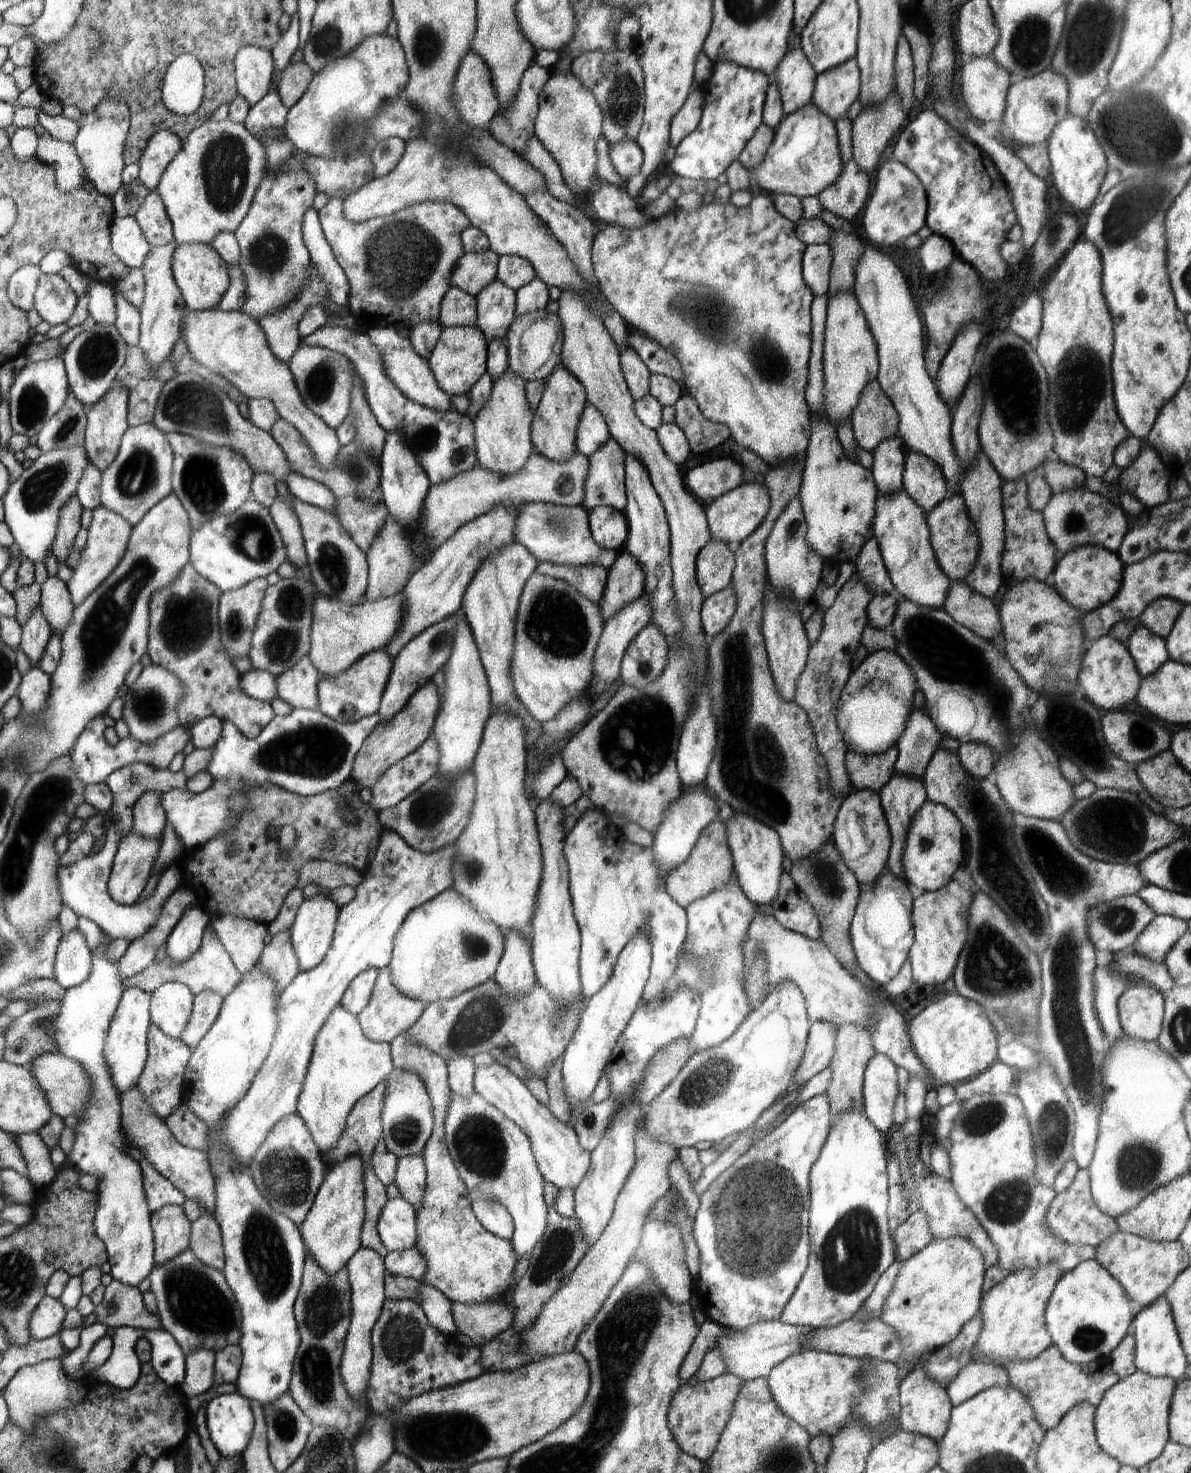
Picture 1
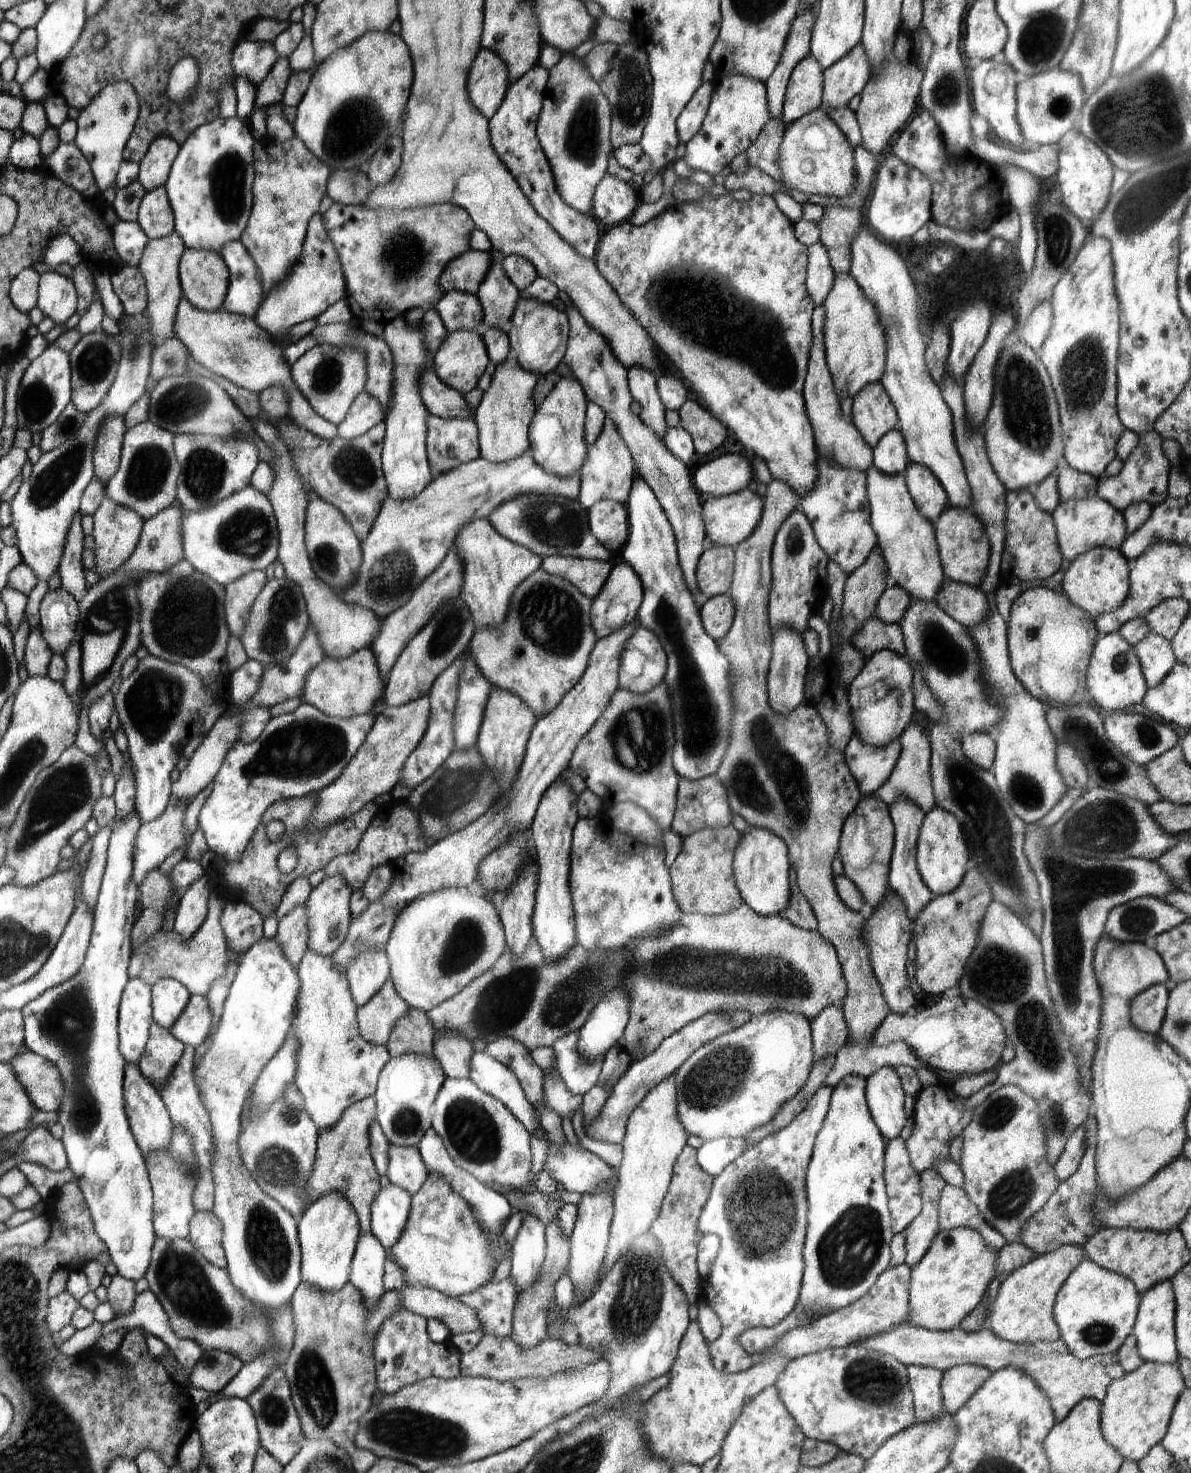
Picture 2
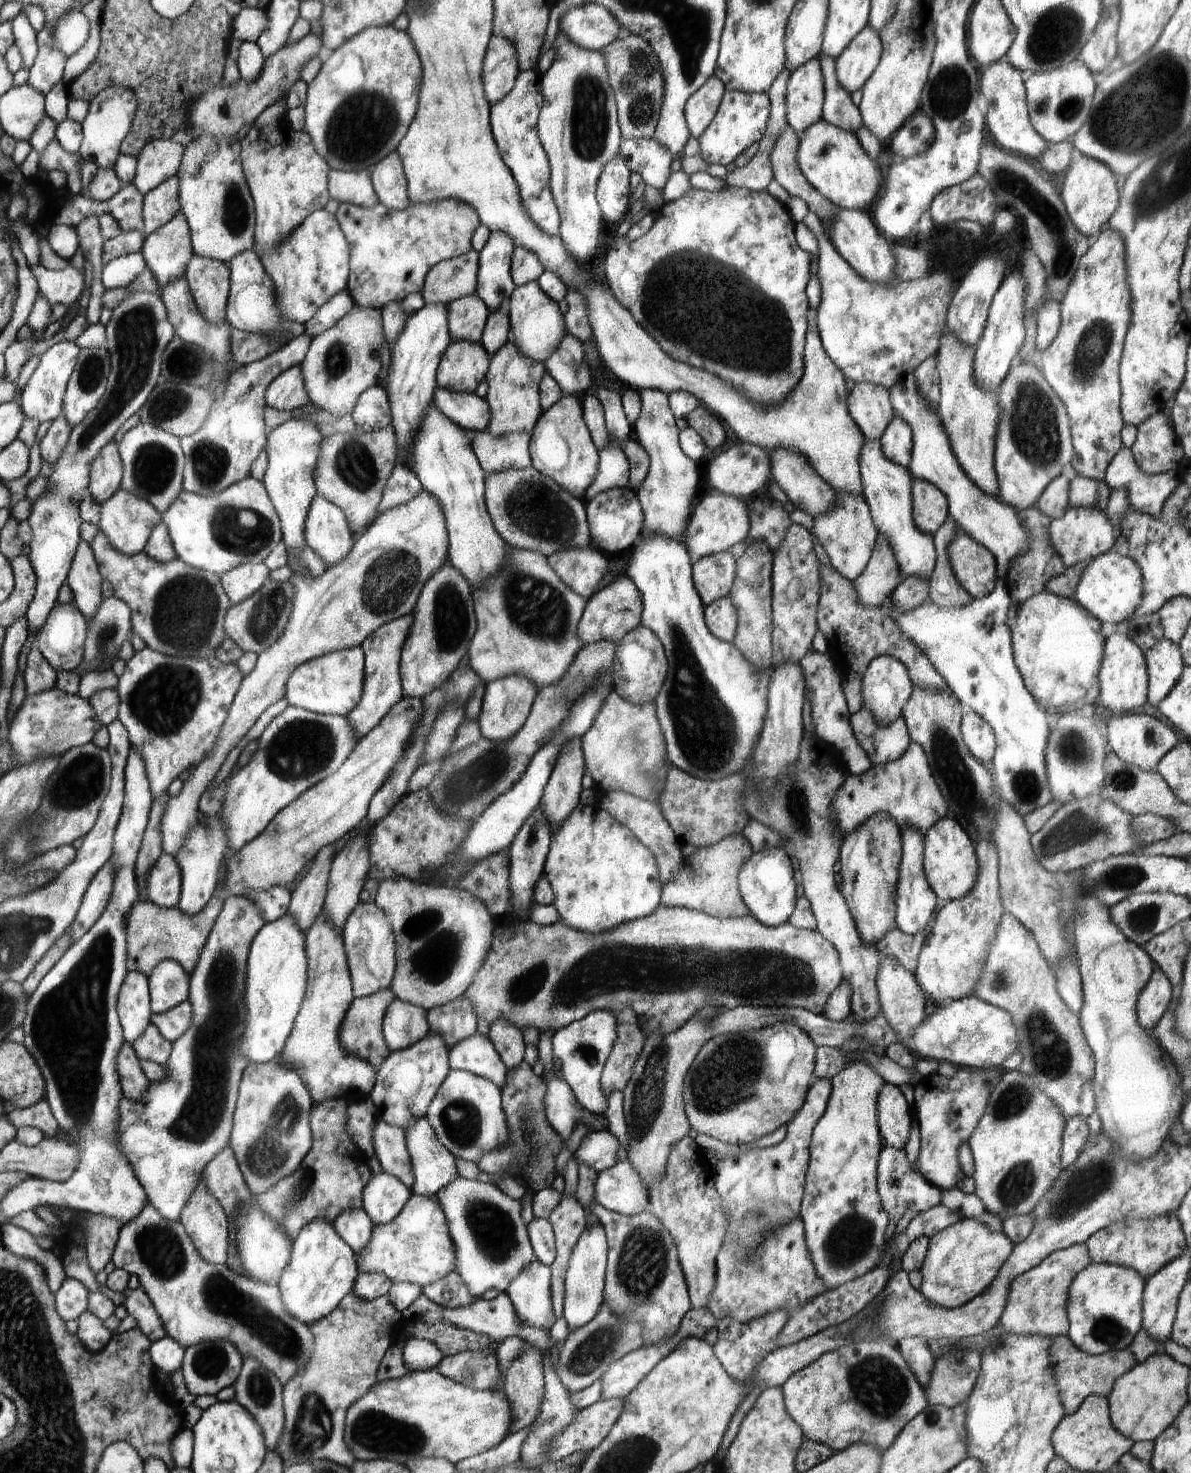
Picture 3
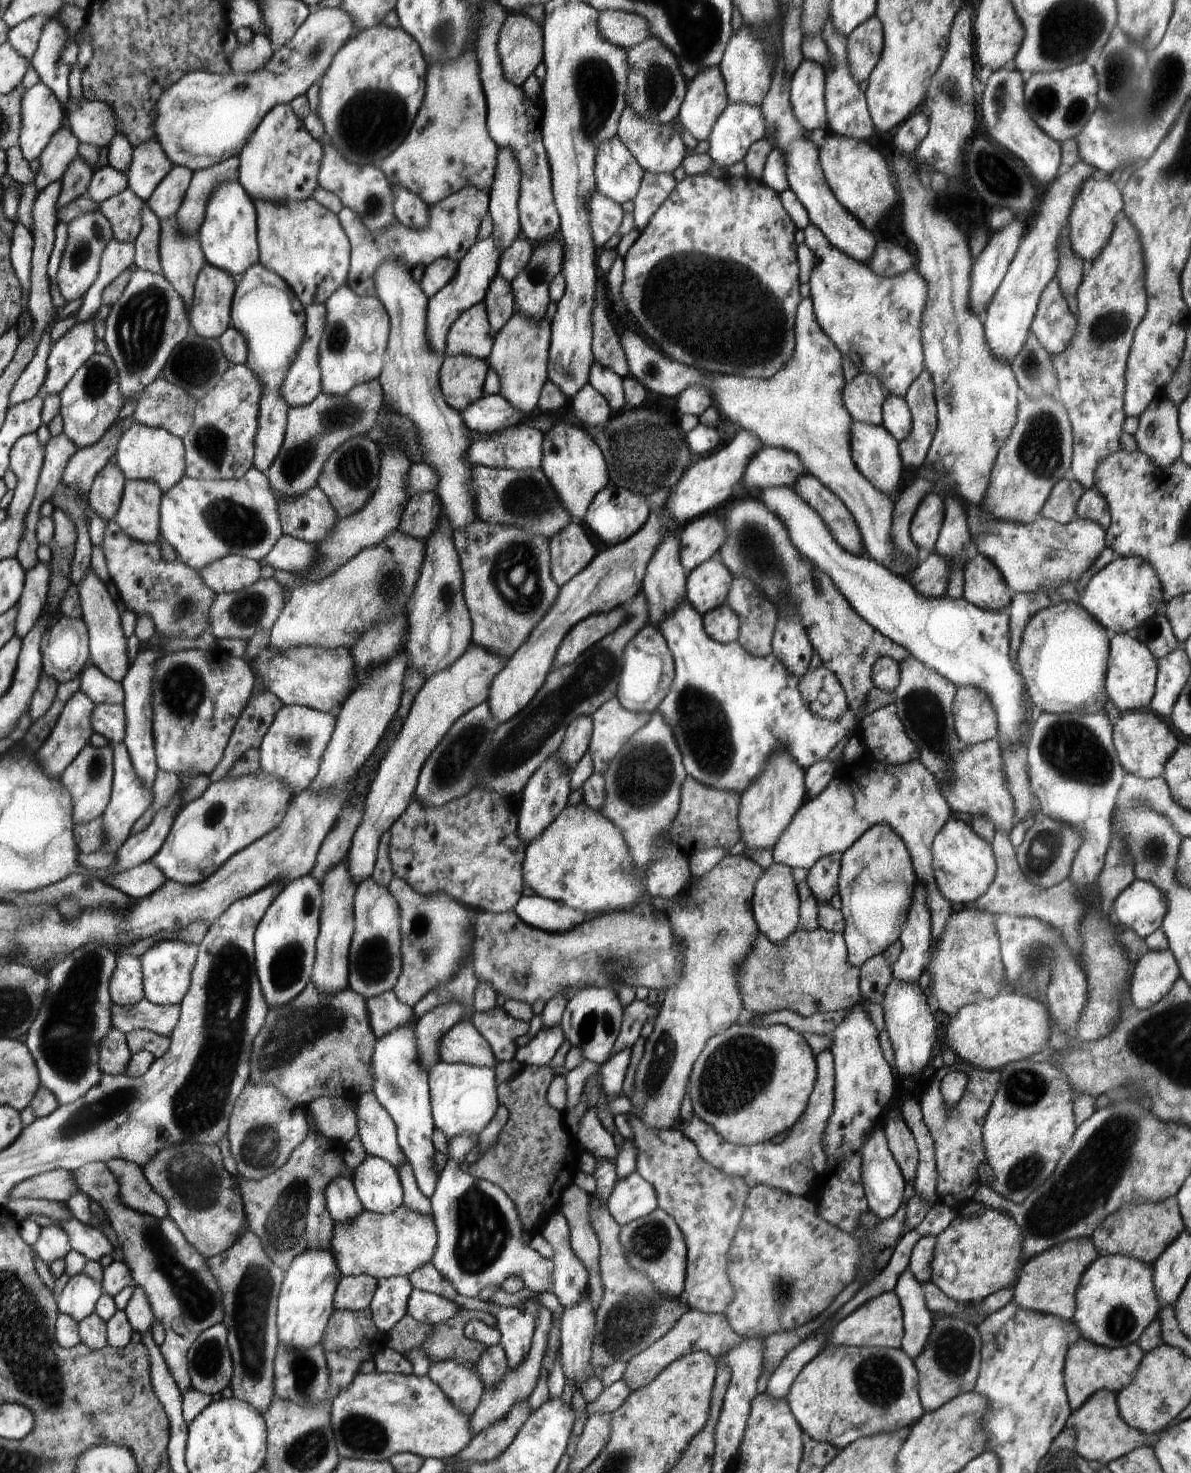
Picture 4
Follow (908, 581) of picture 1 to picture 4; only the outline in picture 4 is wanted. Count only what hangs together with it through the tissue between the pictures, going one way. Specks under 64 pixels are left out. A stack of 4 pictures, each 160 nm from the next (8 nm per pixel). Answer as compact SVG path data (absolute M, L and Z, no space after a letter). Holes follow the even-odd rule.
M852 421L850 428L850 454L858 471L870 482L878 492L888 496L893 503L901 495L901 475L904 466L898 449L898 443L883 426L872 426L872 424L862 424Z

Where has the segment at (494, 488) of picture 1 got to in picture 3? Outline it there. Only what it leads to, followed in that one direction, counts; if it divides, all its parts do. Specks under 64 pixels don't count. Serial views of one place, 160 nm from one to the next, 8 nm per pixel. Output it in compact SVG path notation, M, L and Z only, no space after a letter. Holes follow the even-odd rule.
M422 489L420 494L410 502L383 512L378 519L374 520L368 531L356 536L356 544L342 562L329 566L317 577L301 577L293 573L291 583L296 590L296 596L284 634L268 651L257 656L257 665L249 675L244 677L241 688L229 708L228 719L222 725L221 735L218 735L217 747L214 747L210 756L207 756L197 767L192 768L190 776L183 782L178 795L169 796L162 821L163 853L174 856L184 848L200 819L199 800L205 798L210 782L220 770L225 756L228 756L228 753L242 740L260 718L260 714L285 696L289 676L293 674L295 668L302 663L308 663L310 659L316 659L332 651L360 647L383 624L410 615L426 582L444 566L448 550L449 535L444 508L432 493Z

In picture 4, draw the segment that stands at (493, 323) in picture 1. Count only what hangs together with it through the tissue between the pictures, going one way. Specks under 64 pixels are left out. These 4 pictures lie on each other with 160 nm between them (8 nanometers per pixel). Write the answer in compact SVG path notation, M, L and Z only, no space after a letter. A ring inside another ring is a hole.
M500 150L497 180L489 192L492 240L506 250L521 235L518 196L521 195L520 166L510 150Z

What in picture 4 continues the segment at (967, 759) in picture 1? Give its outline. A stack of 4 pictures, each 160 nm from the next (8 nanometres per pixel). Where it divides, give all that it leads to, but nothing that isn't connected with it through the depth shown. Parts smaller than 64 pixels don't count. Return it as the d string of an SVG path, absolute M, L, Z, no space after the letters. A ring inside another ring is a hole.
M957 688L952 716L958 739L966 747L997 738L994 706L976 688Z

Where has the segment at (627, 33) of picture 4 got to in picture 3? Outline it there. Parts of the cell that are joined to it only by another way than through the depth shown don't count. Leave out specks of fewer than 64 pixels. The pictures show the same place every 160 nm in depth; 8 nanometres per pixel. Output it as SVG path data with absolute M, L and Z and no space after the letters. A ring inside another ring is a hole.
M590 2L567 11L559 28L572 42L593 51L602 51L625 33L609 9Z

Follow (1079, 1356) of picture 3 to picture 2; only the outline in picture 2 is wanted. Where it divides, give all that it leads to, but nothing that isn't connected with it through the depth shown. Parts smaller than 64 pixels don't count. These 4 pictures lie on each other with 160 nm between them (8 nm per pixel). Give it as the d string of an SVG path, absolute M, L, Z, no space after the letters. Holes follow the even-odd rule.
M902 1324L902 1326L892 1328L890 1332L880 1332L877 1336L870 1336L864 1341L860 1340L852 1346L864 1346L868 1350L892 1356L907 1368L926 1366L940 1370L943 1374L957 1365L977 1365L985 1367L992 1373L1002 1368L1016 1368L1018 1372L1032 1376L1032 1380L1038 1384L1039 1388L1042 1388L1054 1412L1055 1423L1065 1420L1066 1416L1070 1415L1070 1410L1083 1399L1092 1398L1102 1403L1110 1382L1125 1376L1116 1355L1094 1356L1090 1359L1079 1360L1068 1351L1061 1339L1053 1342L1014 1344L995 1336L994 1332L987 1327L978 1332L964 1332L958 1326L948 1332L934 1332Z

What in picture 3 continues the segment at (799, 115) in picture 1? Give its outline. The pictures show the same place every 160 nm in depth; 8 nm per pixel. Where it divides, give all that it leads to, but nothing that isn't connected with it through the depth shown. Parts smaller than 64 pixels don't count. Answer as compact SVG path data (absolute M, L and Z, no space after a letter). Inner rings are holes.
M824 119L811 124L798 135L798 166L809 183L838 208L869 211L882 191L882 174L877 162L866 154L857 136Z

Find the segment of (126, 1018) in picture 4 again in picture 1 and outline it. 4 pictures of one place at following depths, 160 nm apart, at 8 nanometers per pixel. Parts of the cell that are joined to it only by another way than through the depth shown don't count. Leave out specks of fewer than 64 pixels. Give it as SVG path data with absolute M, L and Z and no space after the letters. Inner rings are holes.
M203 991L201 995L196 995L193 1008L193 1018L190 1019L189 1028L182 1036L191 1050L198 1047L207 1031L212 1027L221 1016L221 1008L225 1004L225 998L218 992Z

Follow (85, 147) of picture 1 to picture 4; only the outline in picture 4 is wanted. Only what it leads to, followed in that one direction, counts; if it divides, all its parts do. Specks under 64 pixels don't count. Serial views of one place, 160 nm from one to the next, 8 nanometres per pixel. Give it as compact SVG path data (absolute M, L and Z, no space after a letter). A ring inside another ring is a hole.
M86 99L82 104L76 104L76 106L69 102L65 113L68 116L68 124L70 124L69 132L76 134L77 140L82 144L93 145L105 151L110 140L116 136L116 116L114 116L112 106L106 102Z

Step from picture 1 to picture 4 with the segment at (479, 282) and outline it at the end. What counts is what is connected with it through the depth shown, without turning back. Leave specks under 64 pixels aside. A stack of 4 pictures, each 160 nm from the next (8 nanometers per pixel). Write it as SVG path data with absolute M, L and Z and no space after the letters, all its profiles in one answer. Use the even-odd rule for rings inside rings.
M451 259L434 260L425 268L424 277L420 282L427 298L433 298L439 291L443 291L457 276L459 262Z

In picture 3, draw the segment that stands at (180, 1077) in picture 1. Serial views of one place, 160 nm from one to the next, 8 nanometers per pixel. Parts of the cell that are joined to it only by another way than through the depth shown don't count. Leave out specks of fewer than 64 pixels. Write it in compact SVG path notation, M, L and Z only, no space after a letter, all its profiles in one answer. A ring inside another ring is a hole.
M154 1023L148 1024L134 1040L133 1047L139 1059L153 1060L159 1065L168 1063L173 1050L172 1042L162 1036Z

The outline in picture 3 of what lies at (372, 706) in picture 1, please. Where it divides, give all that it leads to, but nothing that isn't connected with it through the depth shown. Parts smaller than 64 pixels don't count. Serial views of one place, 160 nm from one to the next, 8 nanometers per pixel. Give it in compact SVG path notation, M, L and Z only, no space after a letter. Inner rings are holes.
M361 646L332 651L295 668L289 676L284 697L293 707L323 715L346 717L364 694L365 676L365 652Z

